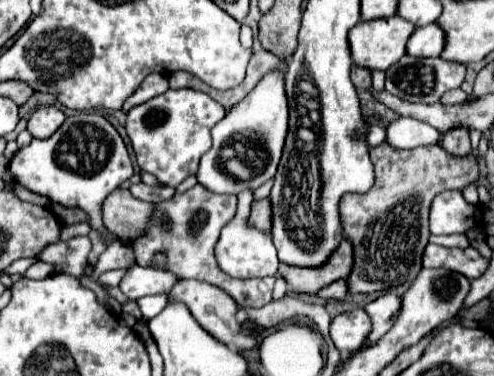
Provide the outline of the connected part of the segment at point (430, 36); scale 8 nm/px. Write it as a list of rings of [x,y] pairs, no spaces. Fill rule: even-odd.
[[[437,23],[417,27],[407,43],[407,53],[413,57],[439,57],[445,49],[445,33]]]

